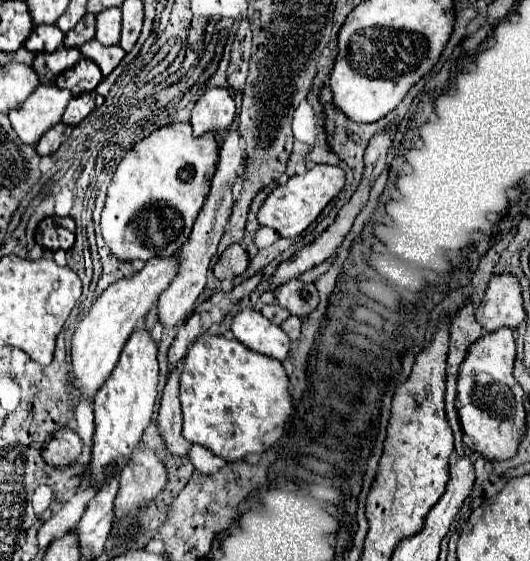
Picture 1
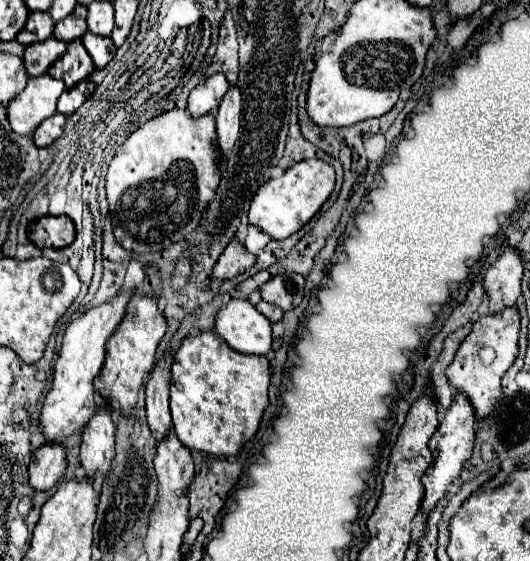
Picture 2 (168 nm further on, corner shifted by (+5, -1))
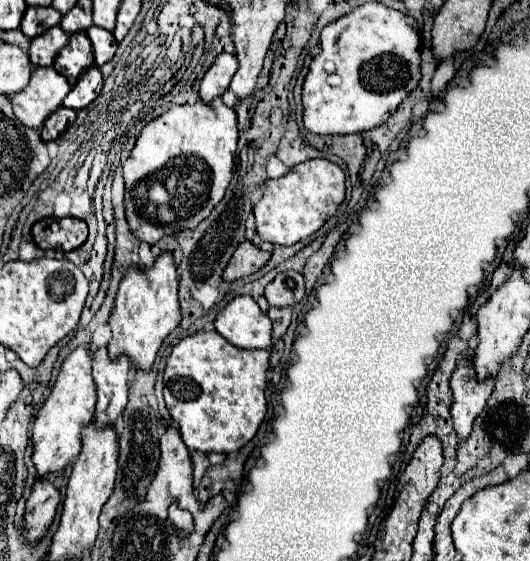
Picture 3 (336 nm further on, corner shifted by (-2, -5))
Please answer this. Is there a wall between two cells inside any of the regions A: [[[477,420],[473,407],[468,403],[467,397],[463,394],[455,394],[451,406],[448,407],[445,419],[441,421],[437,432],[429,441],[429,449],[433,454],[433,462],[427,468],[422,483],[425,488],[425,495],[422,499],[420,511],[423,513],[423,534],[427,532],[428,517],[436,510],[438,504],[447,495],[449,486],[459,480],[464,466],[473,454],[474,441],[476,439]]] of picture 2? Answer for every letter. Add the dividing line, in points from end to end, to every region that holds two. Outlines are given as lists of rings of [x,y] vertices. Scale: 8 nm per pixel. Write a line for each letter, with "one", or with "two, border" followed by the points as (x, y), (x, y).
A: one

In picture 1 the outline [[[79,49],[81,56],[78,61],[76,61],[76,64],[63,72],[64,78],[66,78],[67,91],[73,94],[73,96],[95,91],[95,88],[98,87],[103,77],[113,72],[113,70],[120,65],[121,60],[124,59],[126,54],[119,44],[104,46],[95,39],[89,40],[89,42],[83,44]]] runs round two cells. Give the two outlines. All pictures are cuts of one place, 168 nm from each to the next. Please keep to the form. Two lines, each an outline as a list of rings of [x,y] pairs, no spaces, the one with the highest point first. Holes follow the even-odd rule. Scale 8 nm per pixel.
[[[95,39],[89,40],[89,42],[83,44],[79,49],[81,55],[98,64],[98,67],[102,71],[102,77],[106,77],[113,72],[120,65],[121,60],[124,59],[126,54],[119,44],[104,46]]]
[[[81,55],[76,64],[63,72],[66,88],[73,96],[93,92],[103,79],[102,71],[93,60]]]

